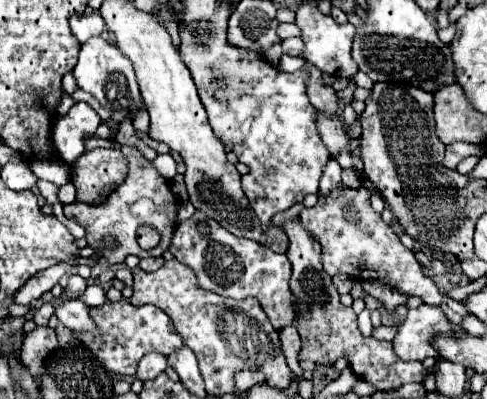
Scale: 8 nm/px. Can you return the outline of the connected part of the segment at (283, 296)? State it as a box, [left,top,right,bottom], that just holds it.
[170,211,296,331]

